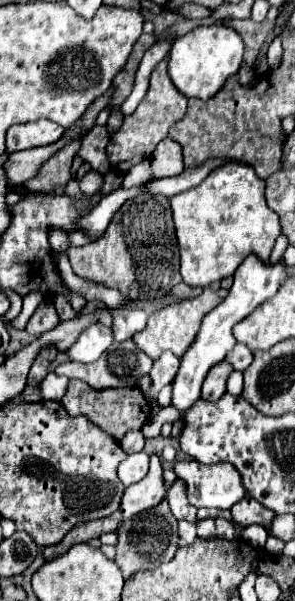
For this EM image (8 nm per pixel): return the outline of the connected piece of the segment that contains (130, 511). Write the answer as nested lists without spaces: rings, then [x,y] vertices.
[[[157,455],[151,457],[149,473],[139,481],[125,489],[121,507],[119,507],[119,525],[133,519],[135,515],[151,509],[153,505],[159,505],[165,497],[163,491],[163,469]]]

